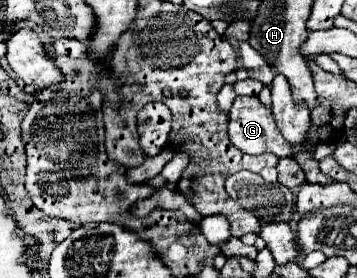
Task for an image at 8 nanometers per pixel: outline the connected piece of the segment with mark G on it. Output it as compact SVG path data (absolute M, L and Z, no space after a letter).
M242 96L234 100L230 110L228 136L230 142L244 154L270 152L278 158L286 158L294 152L294 148L276 128L272 112L262 106L256 96Z

